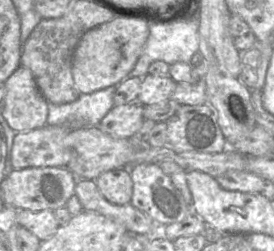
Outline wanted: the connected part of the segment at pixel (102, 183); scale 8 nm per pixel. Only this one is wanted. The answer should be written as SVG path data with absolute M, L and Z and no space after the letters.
M130 167L105 171L95 179L95 182L101 194L111 203L130 203L133 195Z

